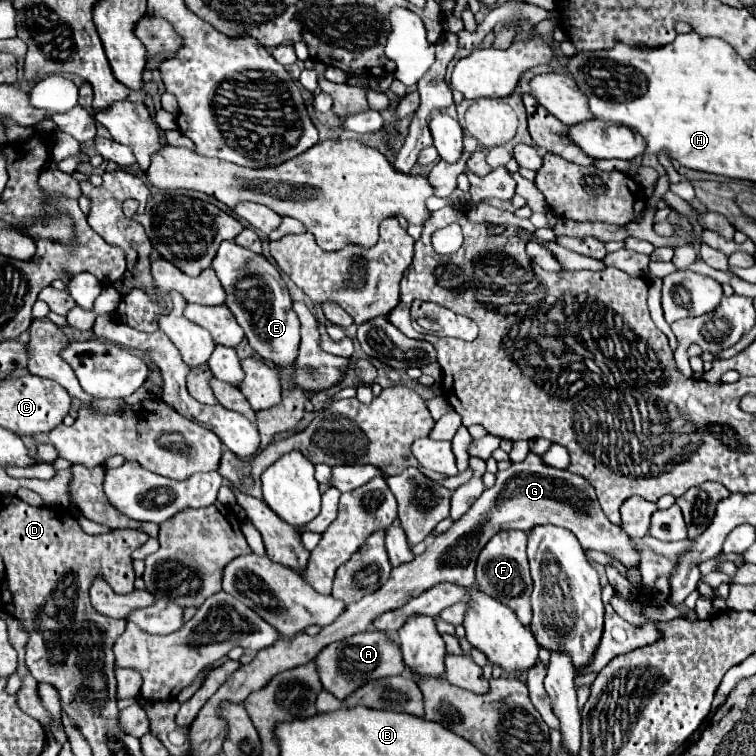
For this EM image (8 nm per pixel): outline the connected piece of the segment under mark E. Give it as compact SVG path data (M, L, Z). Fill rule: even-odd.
M226 240L220 244L212 268L226 292L226 306L244 328L252 350L258 352L262 358L276 362L282 368L280 378L284 388L292 388L294 382L290 382L290 374L294 368L294 358L298 354L300 322L292 310L292 300L278 268L272 266L262 254L254 254L238 246L234 240Z

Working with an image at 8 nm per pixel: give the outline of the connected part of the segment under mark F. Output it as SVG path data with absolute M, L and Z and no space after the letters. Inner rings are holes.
M502 530L496 536L492 536L492 540L484 546L482 554L478 556L476 580L486 594L490 594L492 598L510 606L518 614L518 620L524 626L530 626L530 620L532 620L532 606L530 606L532 578L530 578L530 566L528 566L528 558L526 558L526 532Z

